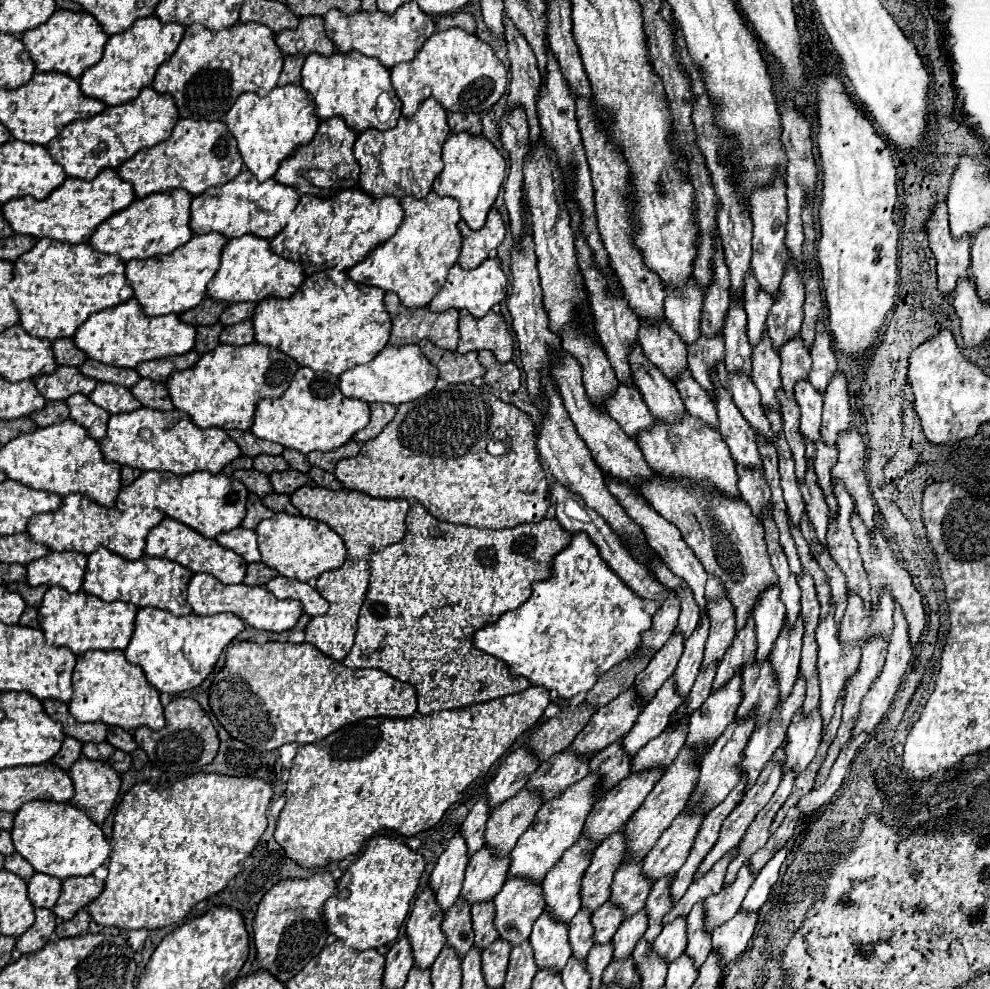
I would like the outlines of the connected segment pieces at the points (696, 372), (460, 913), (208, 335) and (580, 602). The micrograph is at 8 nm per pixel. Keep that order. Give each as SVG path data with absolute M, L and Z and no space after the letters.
M700 334L696 342L686 346L688 350L688 368L694 380L712 394L712 382L708 378L708 368L716 368L716 362L724 358L724 338Z
M458 898L452 908L448 908L442 930L446 934L448 944L456 950L456 954L462 958L468 948L474 944L474 930L472 930L472 920L470 920L470 904L464 898Z
M212 324L210 328L196 328L196 344L194 344L194 350L198 354L212 352L212 348L218 346L220 332L222 332L222 324Z
M574 536L570 546L556 554L552 578L536 582L530 600L518 610L506 612L496 624L480 628L474 634L474 644L486 654L502 660L512 676L524 676L532 686L556 690L560 698L570 700L578 694L586 694L600 674L636 652L642 642L642 632L650 628L658 608L658 600L640 600L634 592L628 592L624 582L604 560L600 560L600 552L596 552L596 546L586 536Z

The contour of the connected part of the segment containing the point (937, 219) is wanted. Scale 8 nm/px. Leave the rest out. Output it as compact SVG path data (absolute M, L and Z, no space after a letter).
M938 202L926 220L926 234L930 250L936 258L938 288L942 294L950 294L960 276L968 276L970 266L970 236L954 238L948 228L946 204Z

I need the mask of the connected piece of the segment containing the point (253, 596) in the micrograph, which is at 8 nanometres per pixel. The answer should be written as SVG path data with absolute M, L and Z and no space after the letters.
M192 574L188 582L188 602L192 606L192 612L198 616L212 616L220 612L230 612L236 614L242 622L248 622L256 630L268 630L268 632L284 632L290 630L300 614L302 614L302 604L296 600L278 600L272 596L272 592L266 590L266 586L246 586L246 584L236 584L236 586L224 586L210 574Z

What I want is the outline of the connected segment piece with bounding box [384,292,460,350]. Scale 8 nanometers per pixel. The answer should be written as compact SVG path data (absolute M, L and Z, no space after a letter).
M388 292L384 296L384 306L386 306L386 312L390 314L392 318L392 330L390 330L390 340L388 344L390 346L406 346L406 344L418 344L420 340L430 340L432 344L436 344L438 348L444 348L444 350L454 350L458 346L458 340L460 340L460 334L456 332L456 324L458 324L458 310L446 310L446 312L430 312L428 308L416 308L416 310L410 310L410 308L404 308L398 300L398 296L394 292Z

